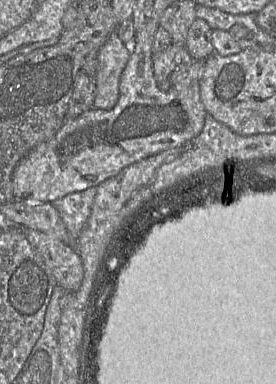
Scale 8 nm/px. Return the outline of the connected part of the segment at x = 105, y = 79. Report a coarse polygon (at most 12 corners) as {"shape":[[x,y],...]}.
{"shape":[[111,33],[98,51],[93,107],[112,109],[131,45]]}

